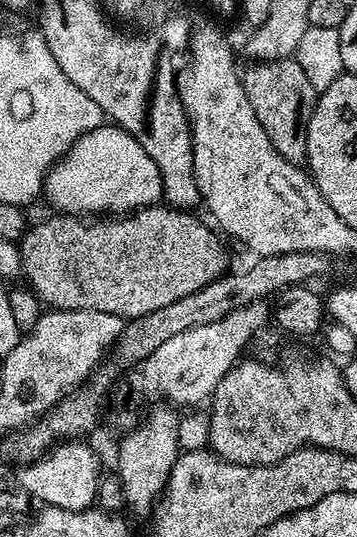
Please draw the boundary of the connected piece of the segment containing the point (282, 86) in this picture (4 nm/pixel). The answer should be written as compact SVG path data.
M291 56L272 60L271 62L254 62L241 71L242 87L248 96L248 104L252 104L252 112L256 112L256 120L260 120L260 128L268 132L268 140L272 140L272 148L284 156L294 166L302 166L306 162L306 129L314 111L316 92L304 76L304 68L300 68L297 57Z

